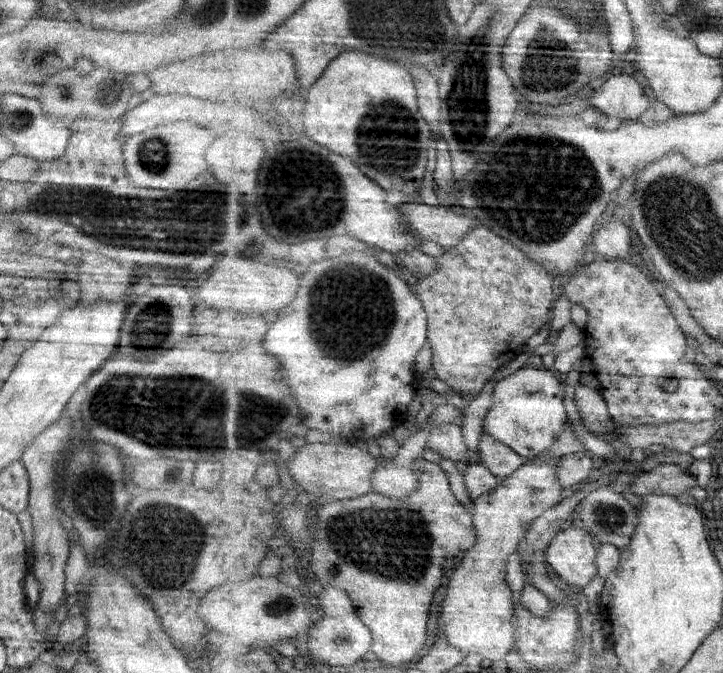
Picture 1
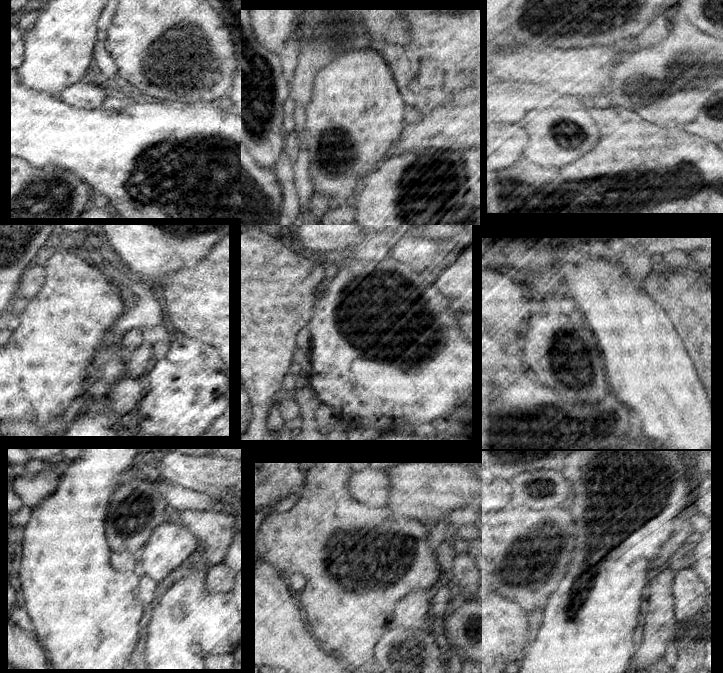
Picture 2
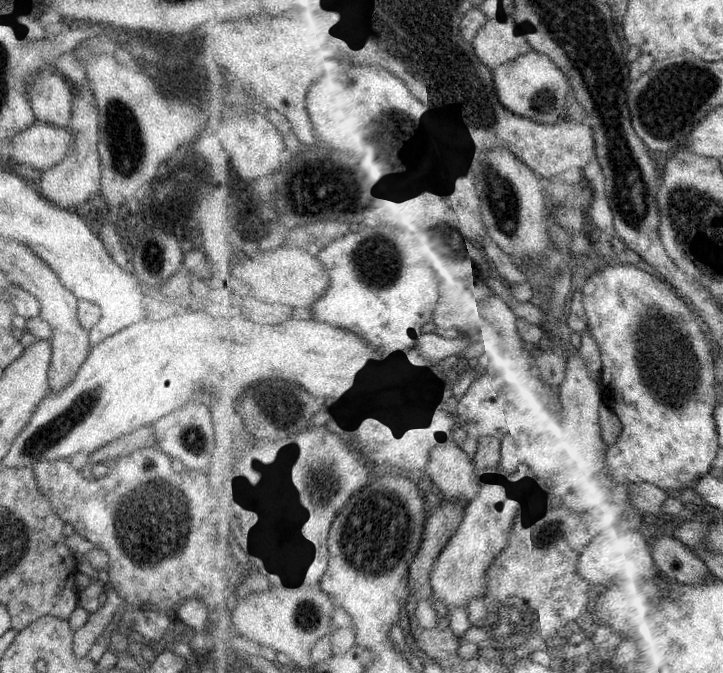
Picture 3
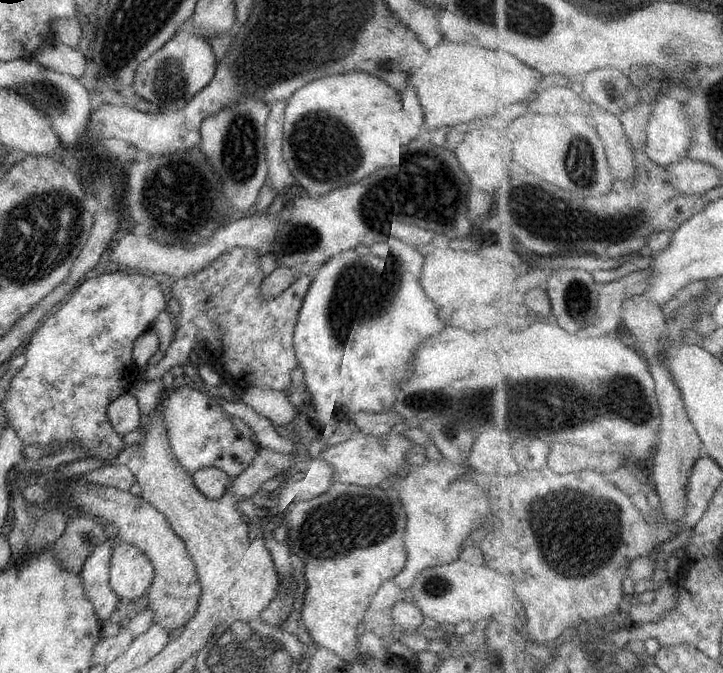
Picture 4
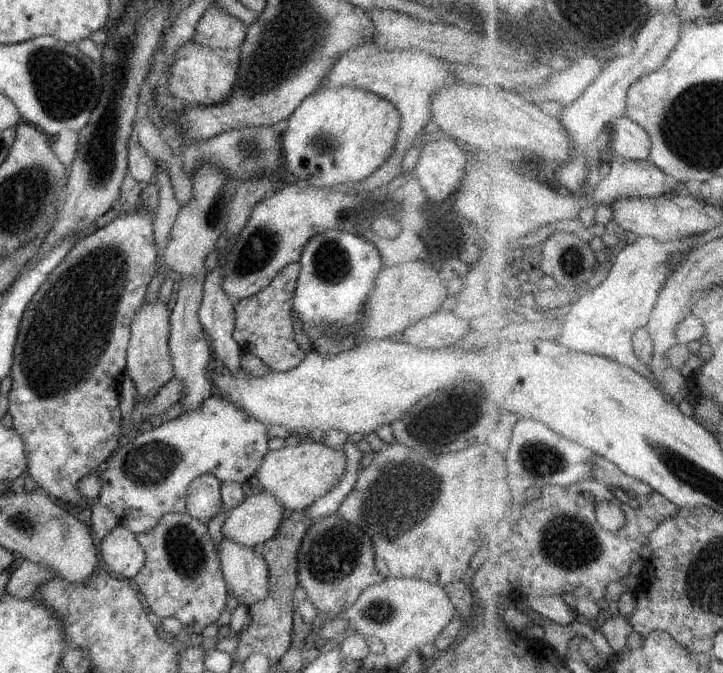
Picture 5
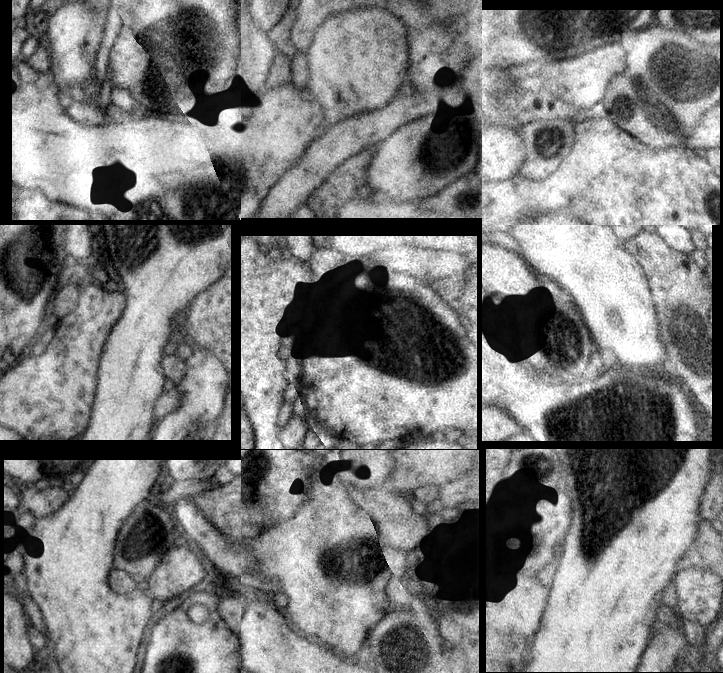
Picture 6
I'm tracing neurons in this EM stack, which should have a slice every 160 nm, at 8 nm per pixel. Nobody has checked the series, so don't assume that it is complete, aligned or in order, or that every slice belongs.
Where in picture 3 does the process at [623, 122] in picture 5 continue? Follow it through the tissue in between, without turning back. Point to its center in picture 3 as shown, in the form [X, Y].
[49, 102]

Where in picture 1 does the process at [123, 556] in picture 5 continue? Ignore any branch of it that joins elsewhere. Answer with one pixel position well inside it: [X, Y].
[572, 554]

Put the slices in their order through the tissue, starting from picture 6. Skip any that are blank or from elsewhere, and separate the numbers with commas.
6, 2, 1, 4, 3, 5

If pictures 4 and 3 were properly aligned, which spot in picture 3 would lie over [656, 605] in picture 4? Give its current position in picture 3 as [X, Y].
[70, 588]

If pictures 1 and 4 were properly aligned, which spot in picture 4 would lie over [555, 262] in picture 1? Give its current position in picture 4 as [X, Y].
[171, 275]

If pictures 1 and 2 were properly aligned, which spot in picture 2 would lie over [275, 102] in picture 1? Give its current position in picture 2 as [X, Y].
[435, 112]

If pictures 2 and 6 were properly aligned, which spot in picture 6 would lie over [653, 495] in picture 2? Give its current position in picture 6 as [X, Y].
[656, 469]

